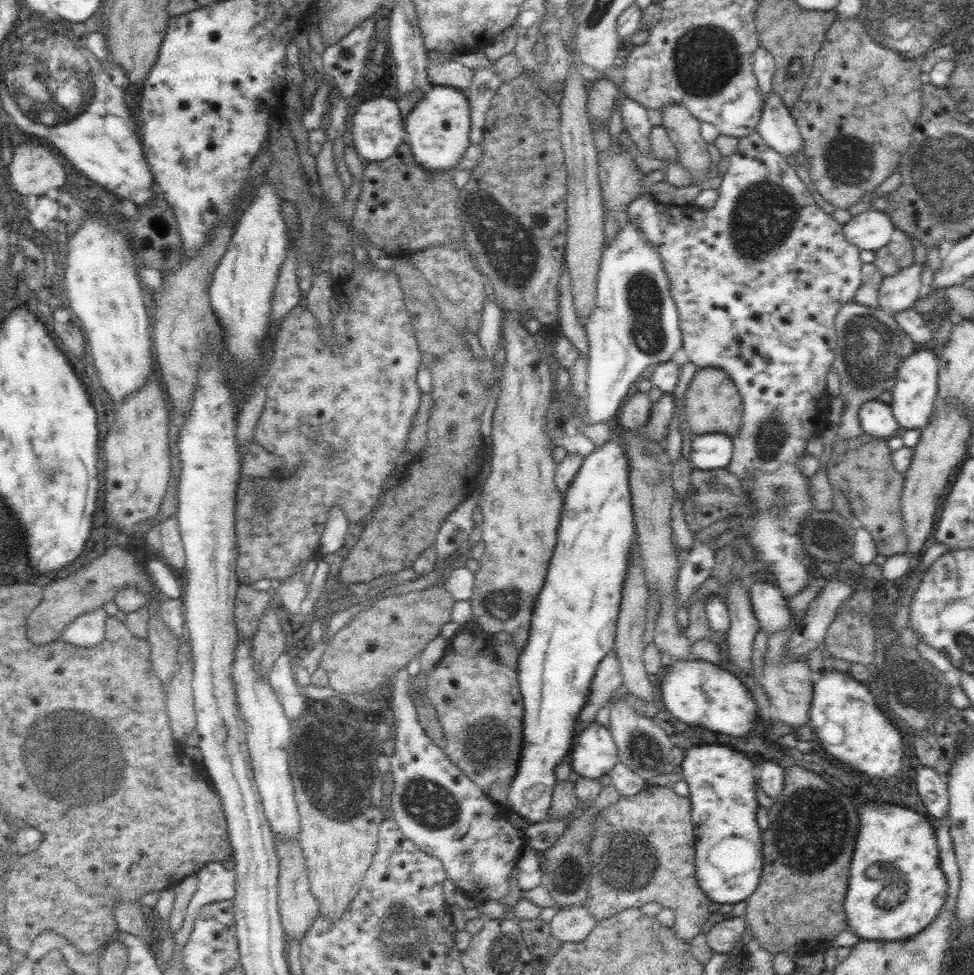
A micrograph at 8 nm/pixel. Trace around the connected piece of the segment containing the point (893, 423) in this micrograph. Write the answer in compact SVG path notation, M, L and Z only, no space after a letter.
M878 399L864 402L860 407L859 421L864 432L869 436L888 439L900 427L893 415L890 404Z

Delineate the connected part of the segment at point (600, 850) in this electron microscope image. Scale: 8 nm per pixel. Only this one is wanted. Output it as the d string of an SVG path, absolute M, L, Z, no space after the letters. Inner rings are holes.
M646 787L632 797L621 796L616 804L596 815L591 848L590 872L594 875L610 875L598 878L600 883L590 884L590 912L597 920L615 916L632 907L641 907L647 902L658 902L660 906L674 911L673 929L679 939L688 942L701 932L702 925L710 918L710 897L700 888L695 876L695 826L691 819L691 799L676 794L672 788ZM592 900L600 900L602 906L592 908Z

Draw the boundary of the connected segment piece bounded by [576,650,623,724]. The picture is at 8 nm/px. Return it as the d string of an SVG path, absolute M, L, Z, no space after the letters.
M612 650L608 653L597 666L597 671L595 672L593 681L591 682L591 690L589 694L588 702L586 706L581 709L579 714L579 719L576 721L576 724L581 724L583 722L591 722L597 718L597 712L604 705L609 705L611 696L623 689L623 676L621 673L620 663L617 657L617 654Z

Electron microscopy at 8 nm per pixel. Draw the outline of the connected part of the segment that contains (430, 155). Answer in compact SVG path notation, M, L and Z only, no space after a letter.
M434 84L405 118L405 131L412 154L429 173L454 170L470 145L471 108L467 96L457 88Z

